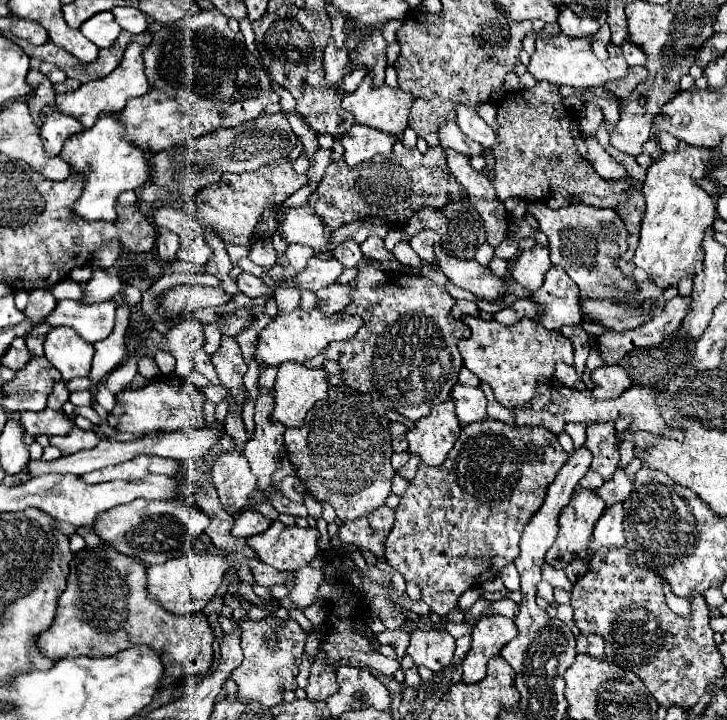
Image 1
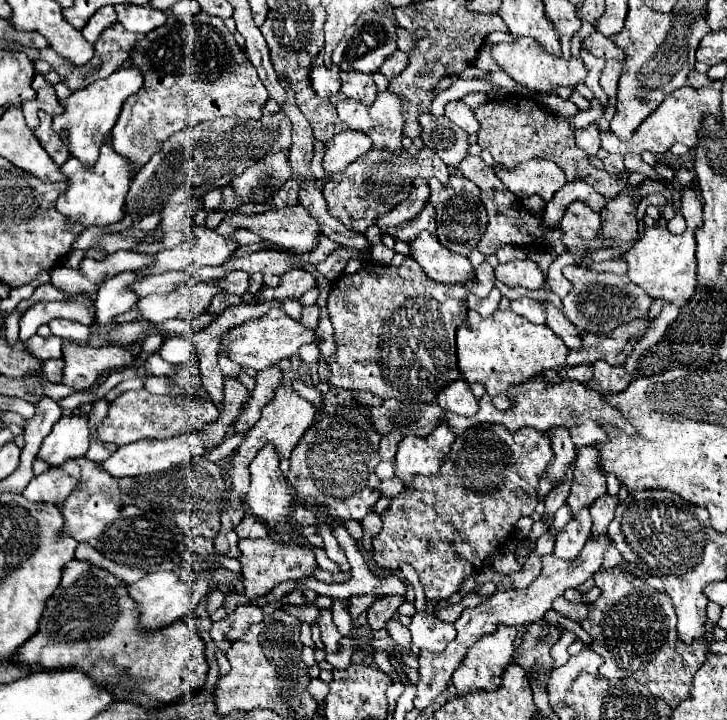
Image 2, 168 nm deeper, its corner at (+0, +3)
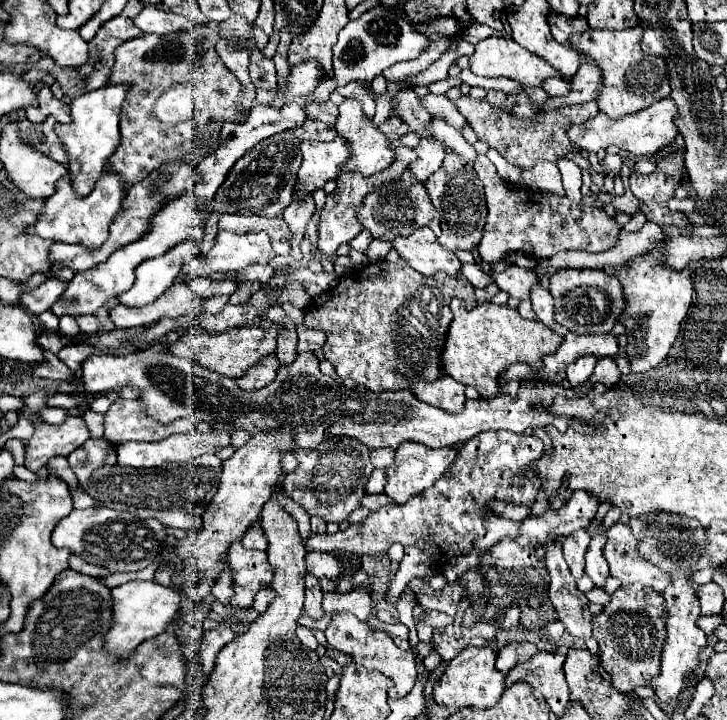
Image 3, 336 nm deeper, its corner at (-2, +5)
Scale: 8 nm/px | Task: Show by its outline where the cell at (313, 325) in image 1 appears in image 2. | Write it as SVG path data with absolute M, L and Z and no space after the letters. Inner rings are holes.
M273 308L259 320L251 320L251 322L231 328L223 336L223 342L227 342L227 346L229 346L229 358L233 362L237 362L241 368L263 370L263 368L277 364L283 358L291 358L299 350L301 344L311 344L311 342L319 344L321 338L317 336L317 332L305 328L299 320L293 320L279 308Z

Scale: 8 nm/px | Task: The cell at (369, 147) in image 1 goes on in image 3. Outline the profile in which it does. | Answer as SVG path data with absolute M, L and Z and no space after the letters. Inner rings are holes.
M343 138L331 142L303 142L301 154L303 164L297 172L293 192L299 194L299 198L305 198L323 188L327 180L337 180L339 166L349 158L349 146Z

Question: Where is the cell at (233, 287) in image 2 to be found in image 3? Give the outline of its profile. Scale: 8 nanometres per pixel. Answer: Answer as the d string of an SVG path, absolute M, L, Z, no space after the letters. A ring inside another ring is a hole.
M215 276L215 278L193 278L187 282L189 288L201 296L201 298L211 298L211 296L231 296L235 290L237 290L237 282L225 278L225 276Z

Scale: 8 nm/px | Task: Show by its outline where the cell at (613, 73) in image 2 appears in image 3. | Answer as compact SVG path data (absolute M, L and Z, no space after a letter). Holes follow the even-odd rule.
M583 58L575 78L571 80L569 94L547 98L541 110L553 110L553 108L569 106L569 104L583 104L583 102L595 100L597 86L601 86L601 72L597 70L597 66L593 66L593 62L589 62L589 58Z

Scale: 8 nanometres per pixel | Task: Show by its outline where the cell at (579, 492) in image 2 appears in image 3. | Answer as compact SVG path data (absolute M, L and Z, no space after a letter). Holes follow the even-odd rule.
M577 490L573 492L573 496L569 498L569 502L565 506L561 506L559 510L547 510L541 516L529 516L519 524L519 536L517 538L501 538L495 546L491 546L489 550L485 550L485 554L479 558L479 574L485 580L485 616L487 618L495 618L499 616L505 608L517 604L521 608L521 626L527 630L535 630L535 628L545 628L547 622L557 620L555 608L549 602L549 594L541 594L539 596L539 610L533 610L529 606L529 598L535 594L535 588L541 584L549 584L549 570L543 564L545 562L545 542L549 540L563 540L569 534L573 534L575 530L587 528L591 524L591 520L597 514L597 502L593 502L593 498L589 498L589 494Z

